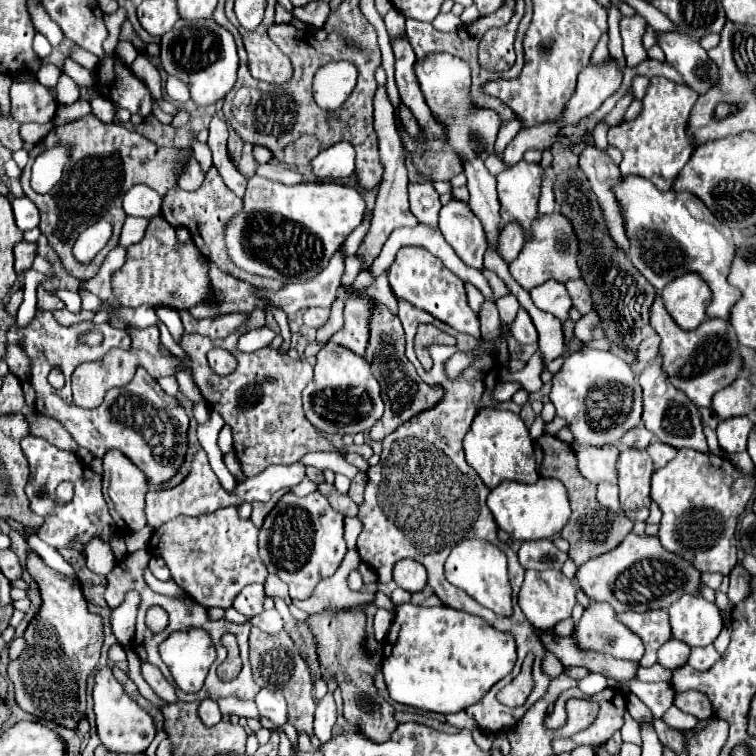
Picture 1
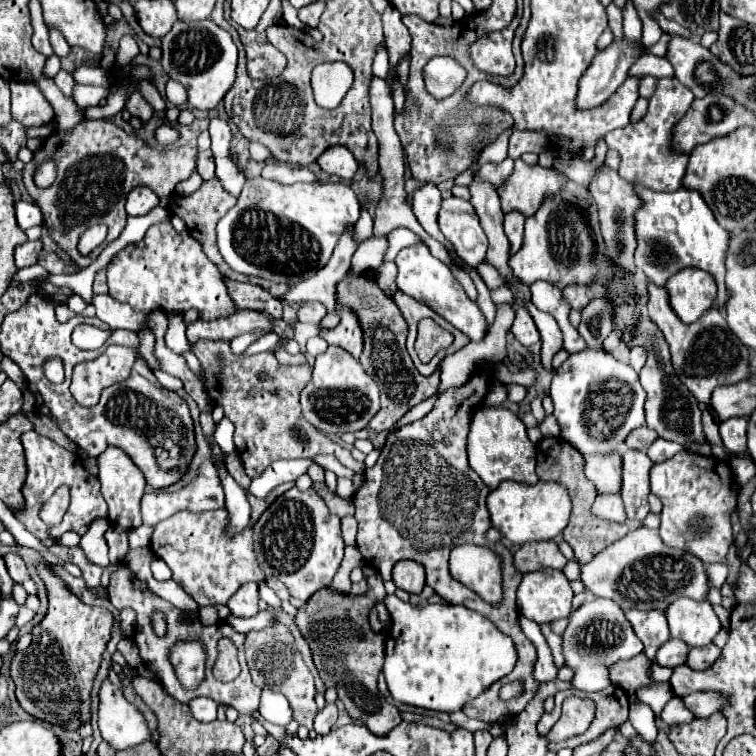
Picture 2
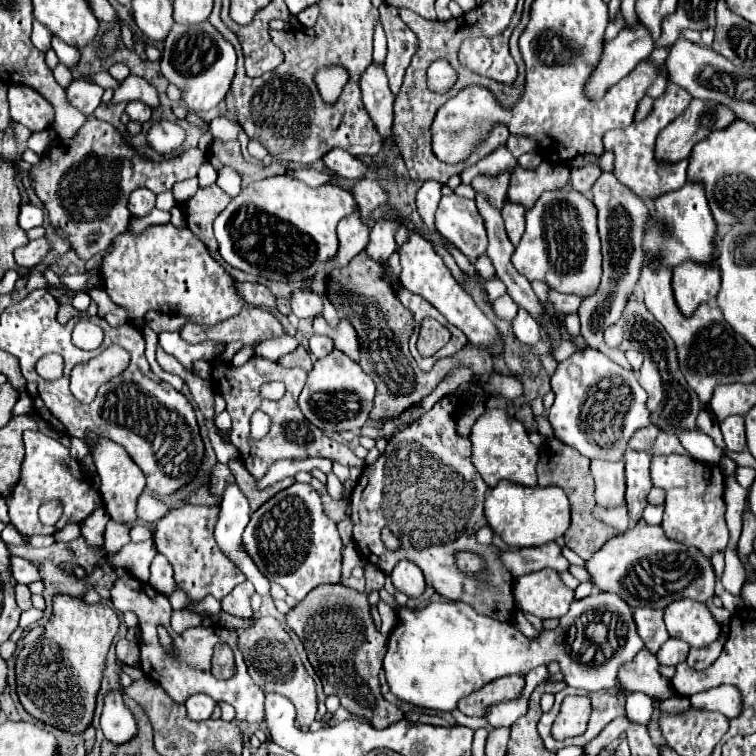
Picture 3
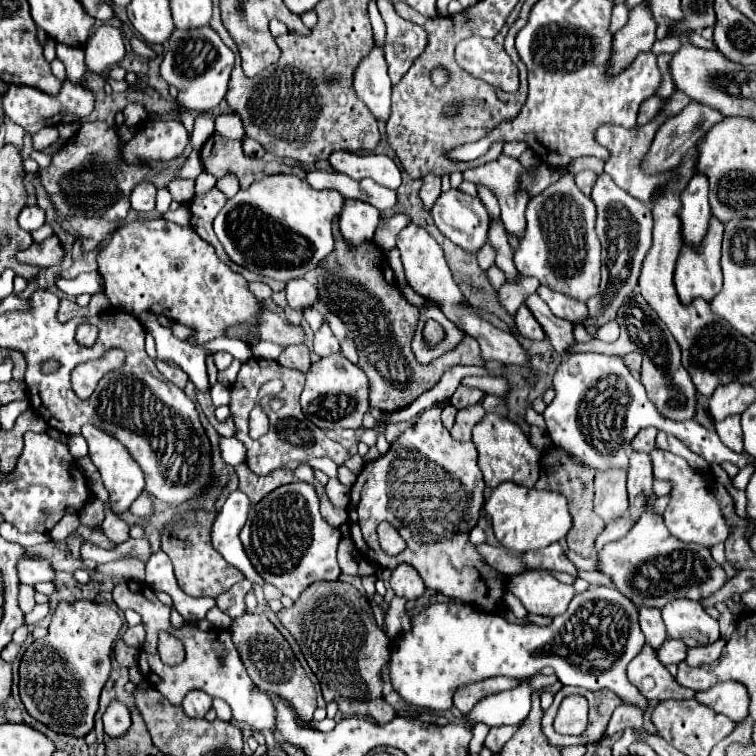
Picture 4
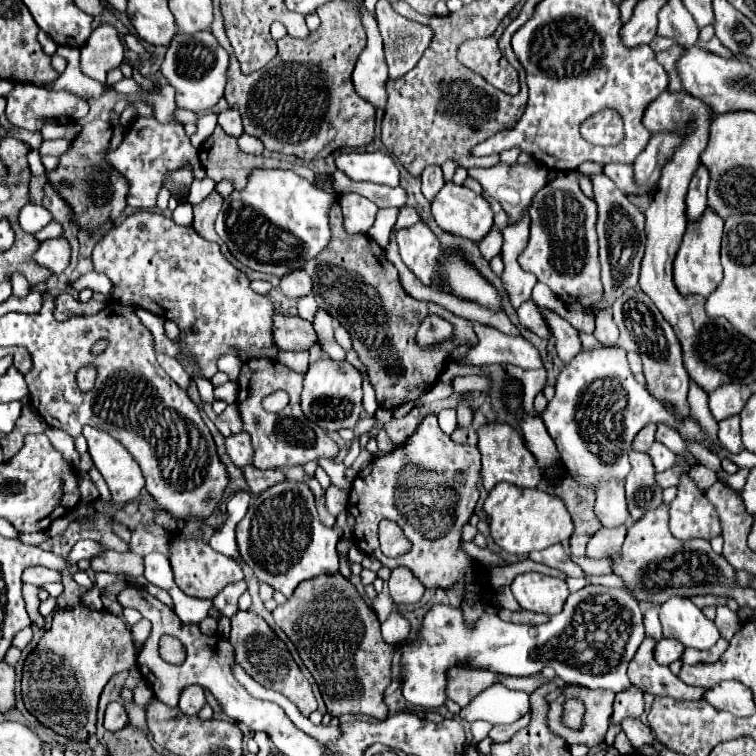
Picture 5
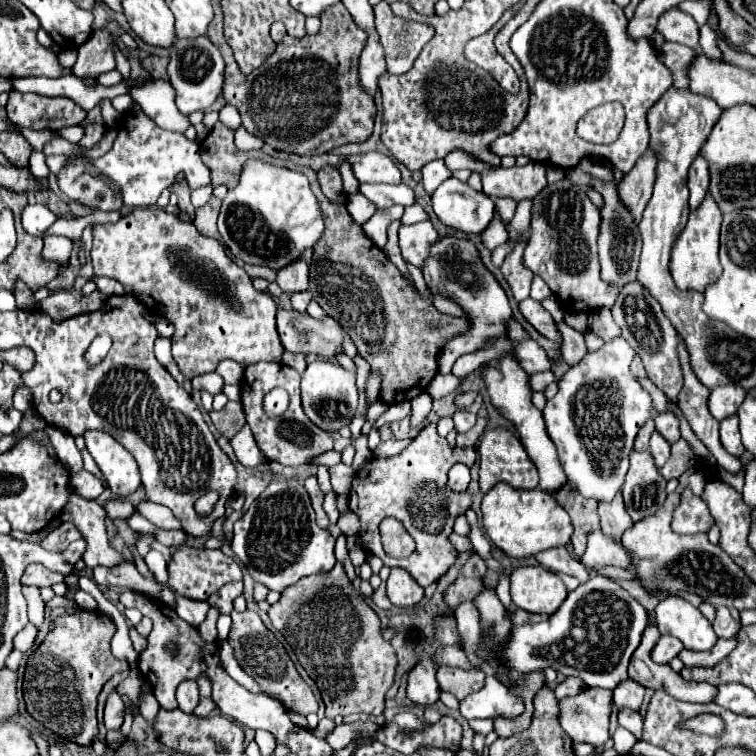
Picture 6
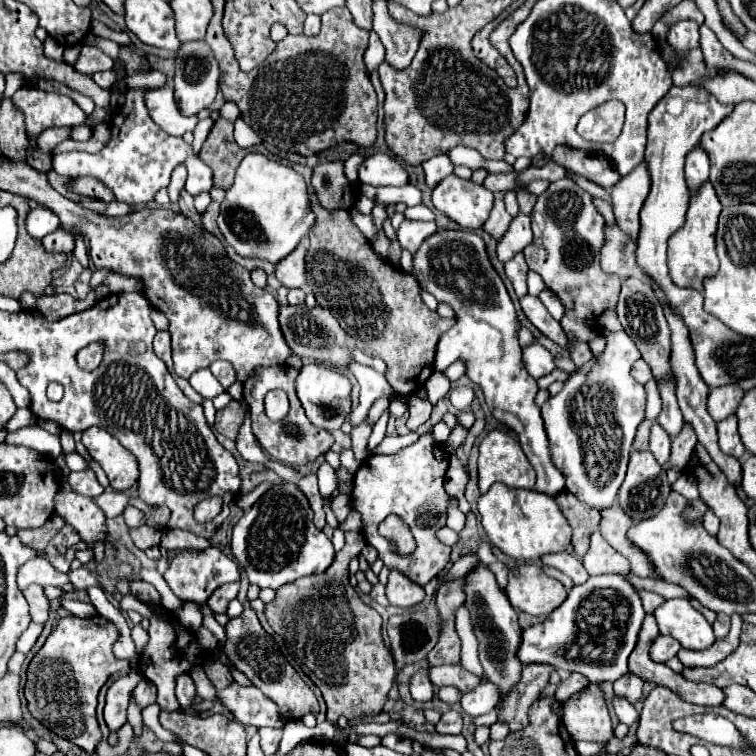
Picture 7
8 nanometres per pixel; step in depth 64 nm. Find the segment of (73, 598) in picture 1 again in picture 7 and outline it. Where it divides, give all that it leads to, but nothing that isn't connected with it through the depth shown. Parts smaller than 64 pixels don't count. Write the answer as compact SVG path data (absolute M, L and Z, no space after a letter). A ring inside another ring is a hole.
M98 614L90 618L66 616L58 620L46 644L28 666L24 696L28 700L30 714L54 734L70 740L88 754L94 754L102 742L102 732L96 722L98 692L112 674L132 666L130 660L120 660L114 656L112 646L116 640L116 626Z

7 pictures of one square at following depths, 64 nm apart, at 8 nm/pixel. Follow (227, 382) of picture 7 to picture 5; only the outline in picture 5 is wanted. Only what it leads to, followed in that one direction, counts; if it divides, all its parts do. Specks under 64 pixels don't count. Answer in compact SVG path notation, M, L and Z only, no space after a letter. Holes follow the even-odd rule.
M225 354L224 358L220 358L218 370L225 372L230 381L237 382L243 362L233 354Z

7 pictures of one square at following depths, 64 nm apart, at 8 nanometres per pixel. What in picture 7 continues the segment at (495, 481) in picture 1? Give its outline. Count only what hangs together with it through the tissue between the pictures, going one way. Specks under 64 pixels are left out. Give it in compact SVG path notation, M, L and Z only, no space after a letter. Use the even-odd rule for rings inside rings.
M492 430L480 442L478 456L480 492L488 492L494 482L502 482L510 488L534 488L536 474L528 458L524 456L516 438L506 432Z

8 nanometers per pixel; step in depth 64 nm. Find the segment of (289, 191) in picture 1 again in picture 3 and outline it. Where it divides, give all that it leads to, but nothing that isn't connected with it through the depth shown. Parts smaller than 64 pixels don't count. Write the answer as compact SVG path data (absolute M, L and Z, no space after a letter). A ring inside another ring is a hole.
M272 176L248 184L236 198L232 198L232 202L214 220L214 234L220 246L220 254L230 266L254 276L264 276L268 280L294 284L310 274L316 274L318 268L336 254L336 224L348 216L354 206L356 202L352 194L340 186L326 184L320 188L310 188L292 176Z

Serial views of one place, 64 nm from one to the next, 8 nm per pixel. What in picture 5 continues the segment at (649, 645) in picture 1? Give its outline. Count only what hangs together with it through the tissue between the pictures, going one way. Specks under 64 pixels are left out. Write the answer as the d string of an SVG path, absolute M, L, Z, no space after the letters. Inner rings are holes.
M646 604L644 608L644 626L646 626L646 636L652 636L654 640L662 638L662 628L660 628L660 620L658 620L658 606L654 604Z

